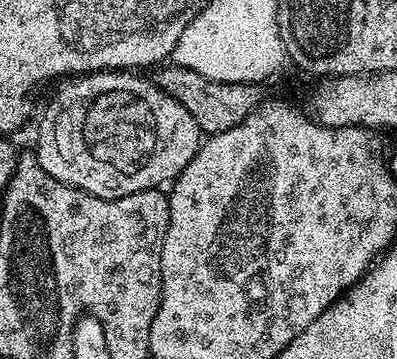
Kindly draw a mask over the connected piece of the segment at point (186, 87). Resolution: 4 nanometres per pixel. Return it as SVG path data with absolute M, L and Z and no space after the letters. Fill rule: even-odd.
M172 63L162 64L151 73L153 84L160 87L175 103L183 103L187 111L195 119L202 134L222 133L247 119L251 111L255 111L263 100L262 86L257 83L223 83L215 79L207 79L207 75L199 75L199 71L191 71L191 67L183 67Z

